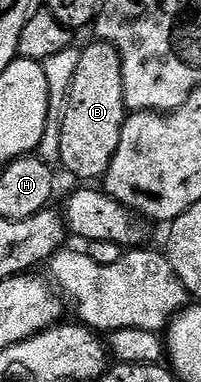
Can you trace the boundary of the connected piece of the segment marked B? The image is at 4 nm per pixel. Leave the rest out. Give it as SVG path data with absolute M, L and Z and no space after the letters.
M105 41L94 42L81 49L79 68L75 70L75 79L71 79L65 104L59 147L55 150L56 156L61 156L62 167L81 183L104 178L111 159L115 159L115 151L119 151L119 135L123 135L127 120L121 56Z

